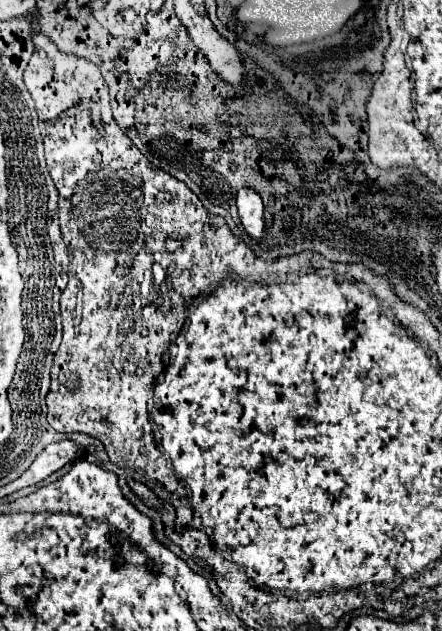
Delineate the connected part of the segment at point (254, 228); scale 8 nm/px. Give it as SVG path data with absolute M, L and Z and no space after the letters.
M241 189L237 193L237 211L245 233L257 241L263 241L267 227L263 219L261 197L253 189Z

